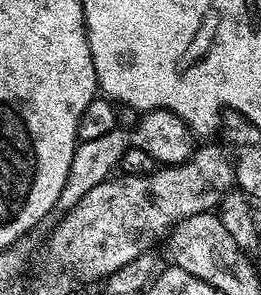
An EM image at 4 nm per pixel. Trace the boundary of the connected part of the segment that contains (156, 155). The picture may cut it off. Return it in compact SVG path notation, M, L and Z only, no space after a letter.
M159 109L144 113L139 122L131 129L125 130L123 126L116 126L104 137L93 138L92 141L80 141L74 150L73 159L70 162L69 174L66 175L65 186L58 194L57 202L54 203L52 215L42 219L35 227L36 234L46 237L58 224L57 218L62 218L66 212L73 208L81 198L93 190L101 182L107 180L116 169L119 160L124 156L125 150L135 148L150 154L156 163L166 166L179 164L191 156L195 148L192 142L192 131L183 120L177 118L171 111Z

